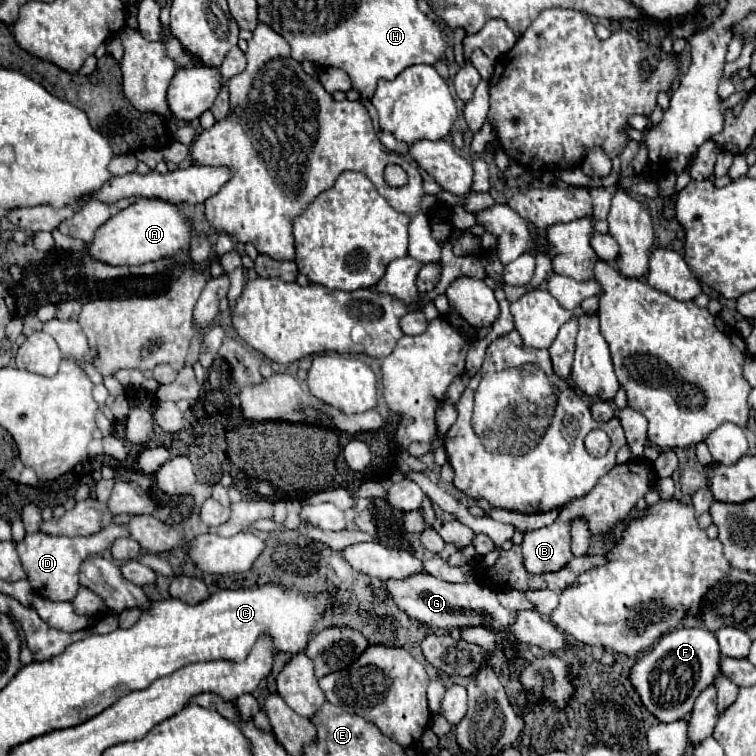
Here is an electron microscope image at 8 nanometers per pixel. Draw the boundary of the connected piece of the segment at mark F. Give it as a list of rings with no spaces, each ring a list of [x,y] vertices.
[[[700,626],[678,628],[662,636],[658,644],[632,666],[630,684],[636,688],[644,708],[660,722],[676,722],[692,710],[698,694],[714,682],[718,672],[720,648],[716,636]]]

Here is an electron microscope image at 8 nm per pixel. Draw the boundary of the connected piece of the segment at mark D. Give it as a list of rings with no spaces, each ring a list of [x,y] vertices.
[[[110,524],[108,528],[104,528],[98,534],[92,536],[48,536],[44,532],[36,532],[32,536],[26,536],[18,546],[18,556],[20,562],[28,574],[28,582],[32,586],[32,592],[60,602],[60,600],[72,600],[80,588],[78,584],[78,570],[80,564],[92,556],[92,554],[100,554],[104,552],[116,538],[126,538],[128,536],[128,526],[126,524]]]

